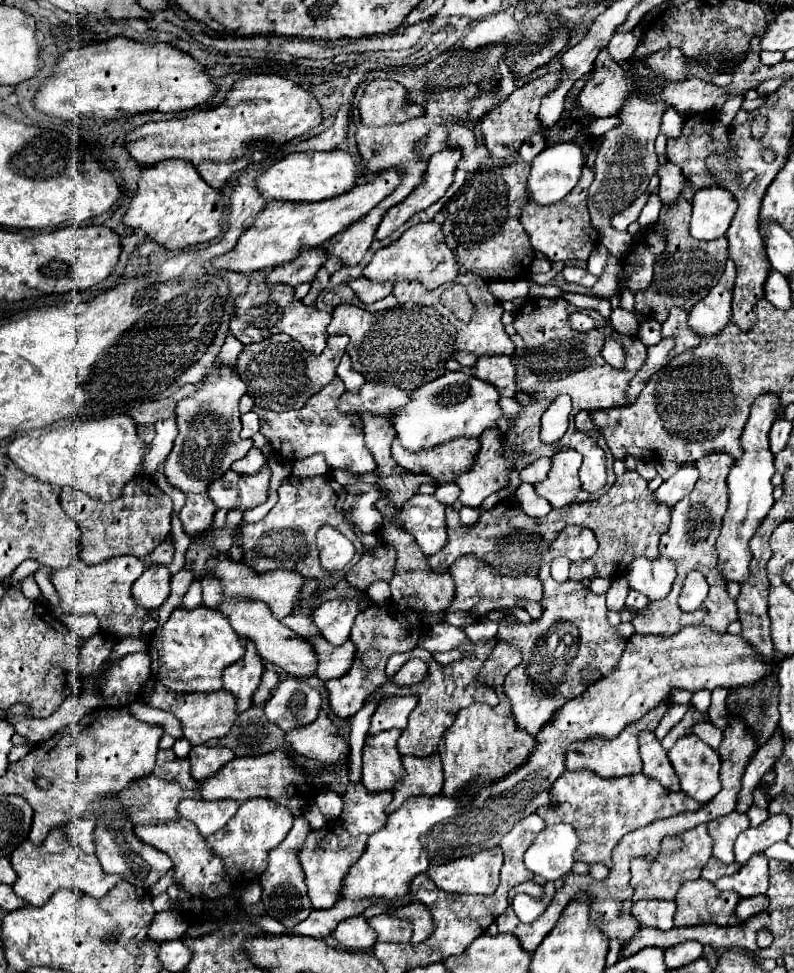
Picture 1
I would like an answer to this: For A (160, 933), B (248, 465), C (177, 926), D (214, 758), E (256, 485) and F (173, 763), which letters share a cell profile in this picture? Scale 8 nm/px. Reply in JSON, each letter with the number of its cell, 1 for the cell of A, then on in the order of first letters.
{"A":1,"B":2,"C":1,"D":3,"E":4,"F":5}

